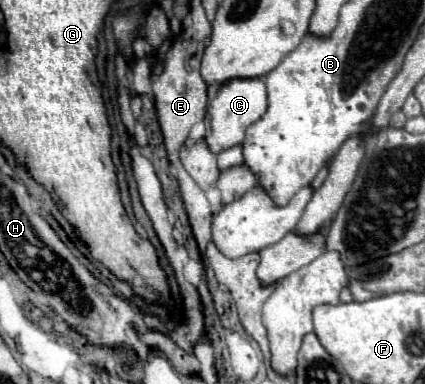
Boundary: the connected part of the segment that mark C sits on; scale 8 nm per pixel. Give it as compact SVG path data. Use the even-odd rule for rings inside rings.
M261 78L251 80L231 80L223 84L215 96L215 100L207 108L207 134L205 144L213 154L219 154L227 148L243 144L245 130L257 122L267 110L267 90Z

